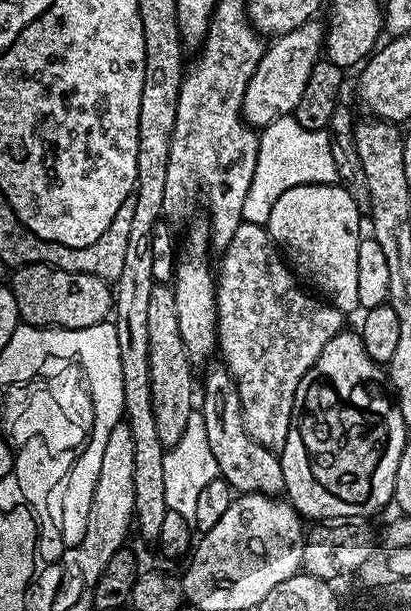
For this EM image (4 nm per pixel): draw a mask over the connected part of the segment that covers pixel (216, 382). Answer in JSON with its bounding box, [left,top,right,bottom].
[198,367,284,497]

